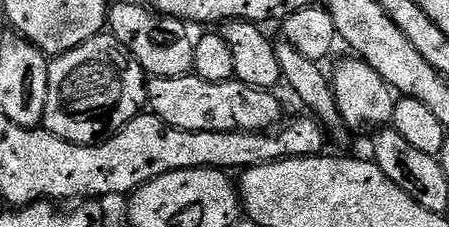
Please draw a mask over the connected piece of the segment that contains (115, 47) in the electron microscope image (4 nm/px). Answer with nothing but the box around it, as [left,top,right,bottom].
[42,33,147,147]

